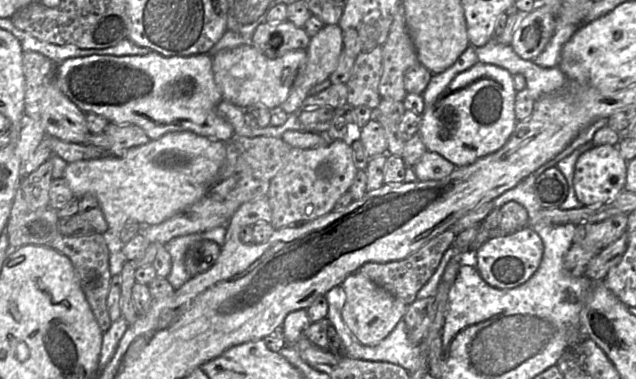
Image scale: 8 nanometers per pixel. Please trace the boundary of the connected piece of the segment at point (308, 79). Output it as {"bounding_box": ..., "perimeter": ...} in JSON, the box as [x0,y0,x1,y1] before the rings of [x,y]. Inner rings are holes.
{"bounding_box":[279,24,343,115],"perimeter":[[[338,24],[325,25],[311,37],[306,48],[307,63],[301,83],[279,105],[288,115],[299,112],[309,91],[329,79],[343,51],[343,31]]]}

